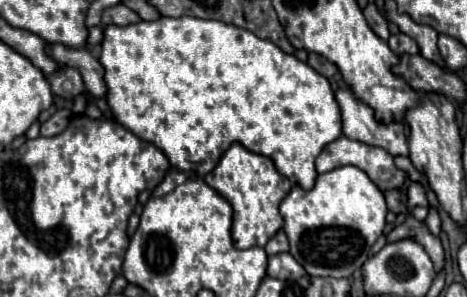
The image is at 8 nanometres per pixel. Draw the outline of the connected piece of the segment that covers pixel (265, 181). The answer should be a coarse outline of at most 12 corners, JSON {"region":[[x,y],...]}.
{"region":[[233,144],[205,182],[233,206],[237,248],[283,226],[291,182]]}

